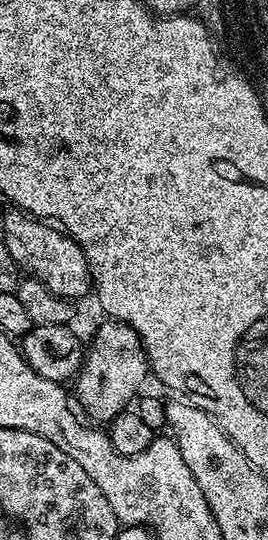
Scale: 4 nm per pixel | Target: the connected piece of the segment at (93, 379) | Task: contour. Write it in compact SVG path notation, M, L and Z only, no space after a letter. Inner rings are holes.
M104 319L96 329L92 342L87 342L84 361L74 378L74 401L81 405L96 423L107 423L114 415L129 408L130 403L137 400L144 380L149 380L148 356L144 350L142 339L130 327L121 321ZM96 420L96 421L95 421ZM101 421L101 422L100 422Z

